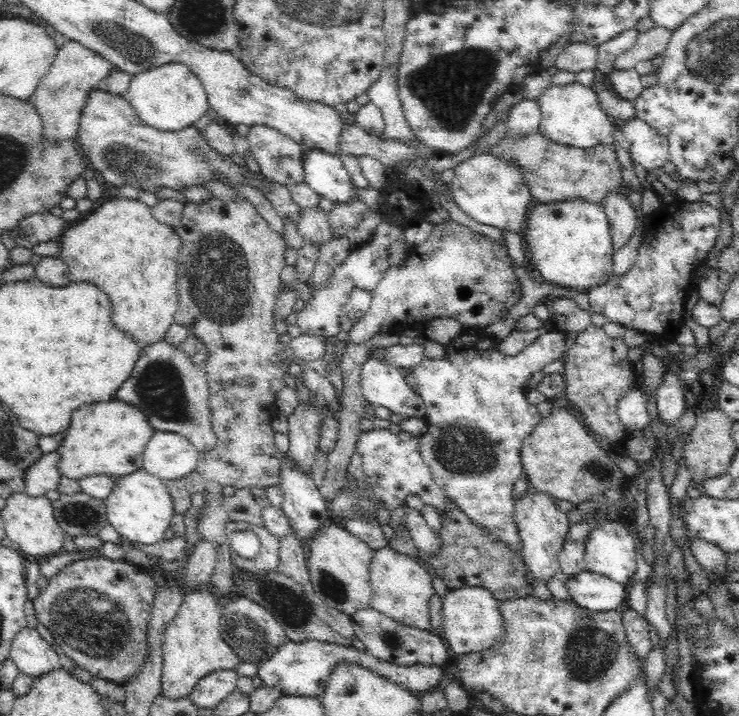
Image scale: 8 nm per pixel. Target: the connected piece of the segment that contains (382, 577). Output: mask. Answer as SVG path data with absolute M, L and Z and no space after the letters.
M388 546L373 552L368 570L372 589L371 608L406 626L428 632L432 630L429 602L434 589L430 583L430 571L426 572L412 556Z

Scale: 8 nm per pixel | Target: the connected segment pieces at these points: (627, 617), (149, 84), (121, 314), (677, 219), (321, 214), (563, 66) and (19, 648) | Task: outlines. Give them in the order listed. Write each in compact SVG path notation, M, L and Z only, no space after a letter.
M629 606L622 612L622 622L627 633L628 644L640 659L640 664L643 664L643 658L652 646L651 626L648 619Z
M180 63L163 64L133 75L123 97L146 124L168 132L178 132L194 125L199 118L206 115L206 110L209 108L199 79L186 65Z
M122 196L108 200L82 224L74 225L62 236L62 254L59 256L68 265L71 282L96 284L112 302L112 322L116 328L130 335L140 349L153 346L163 340L172 326L179 305L176 258L181 245L175 229L160 224L153 216L150 207L138 199Z
M676 199L664 208L652 212L644 224L640 246L634 264L626 276L612 276L602 286L594 286L587 291L590 312L605 314L612 322L620 322L626 328L638 329L642 334L672 340L686 320L683 307L684 298L691 290L691 278L696 265L704 262L712 250L722 228L721 215L715 207L700 200L688 202Z
M308 208L300 212L297 232L303 238L303 242L313 244L318 248L322 244L328 244L333 238L327 213L320 208L316 208L316 210Z
M578 42L564 45L555 60L558 70L575 73L593 70L596 59L597 47Z
M26 628L16 634L9 650L9 658L16 665L19 674L35 678L60 668L54 646L44 641L34 628Z

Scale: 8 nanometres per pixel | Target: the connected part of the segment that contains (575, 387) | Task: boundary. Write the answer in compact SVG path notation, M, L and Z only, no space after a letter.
M590 323L580 332L572 334L568 350L565 352L565 357L562 360L565 399L580 412L580 416L582 416L581 422L584 423L586 430L592 431L597 436L608 438L608 442L613 444L616 444L628 432L618 419L616 405L618 405L620 396L624 392L635 388L637 374L635 364L630 361L630 356L628 356L630 349L622 339L610 337L602 327Z

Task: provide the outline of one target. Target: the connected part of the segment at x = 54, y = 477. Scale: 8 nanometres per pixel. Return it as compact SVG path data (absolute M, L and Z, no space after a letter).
M56 451L41 454L24 473L24 493L32 498L39 498L56 490L60 480L57 471L59 456Z

